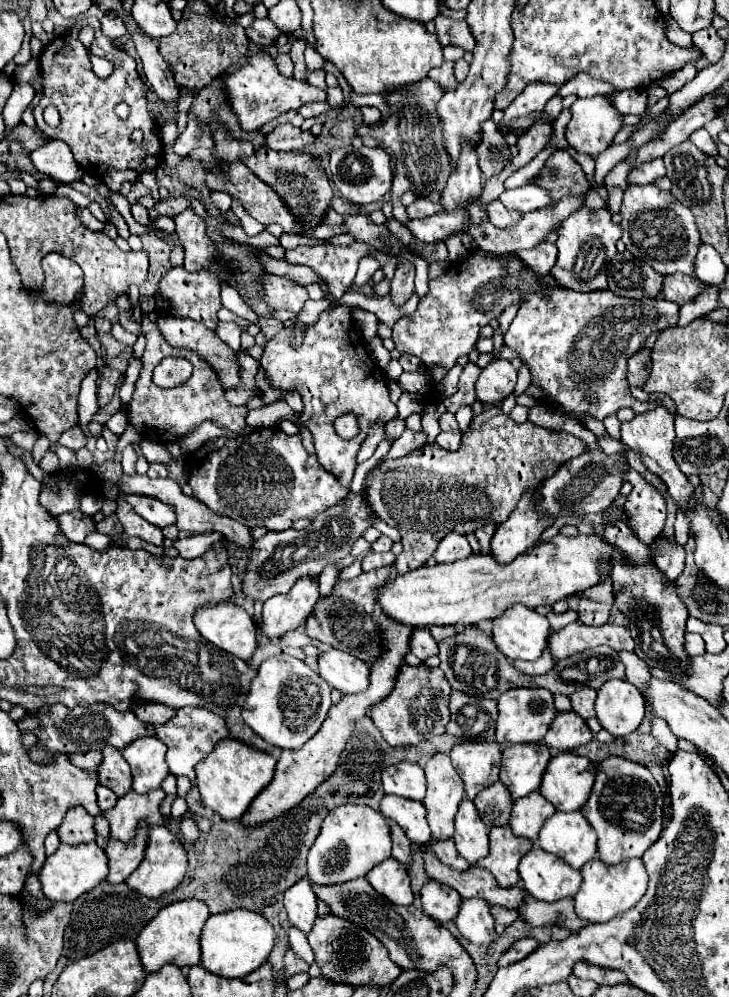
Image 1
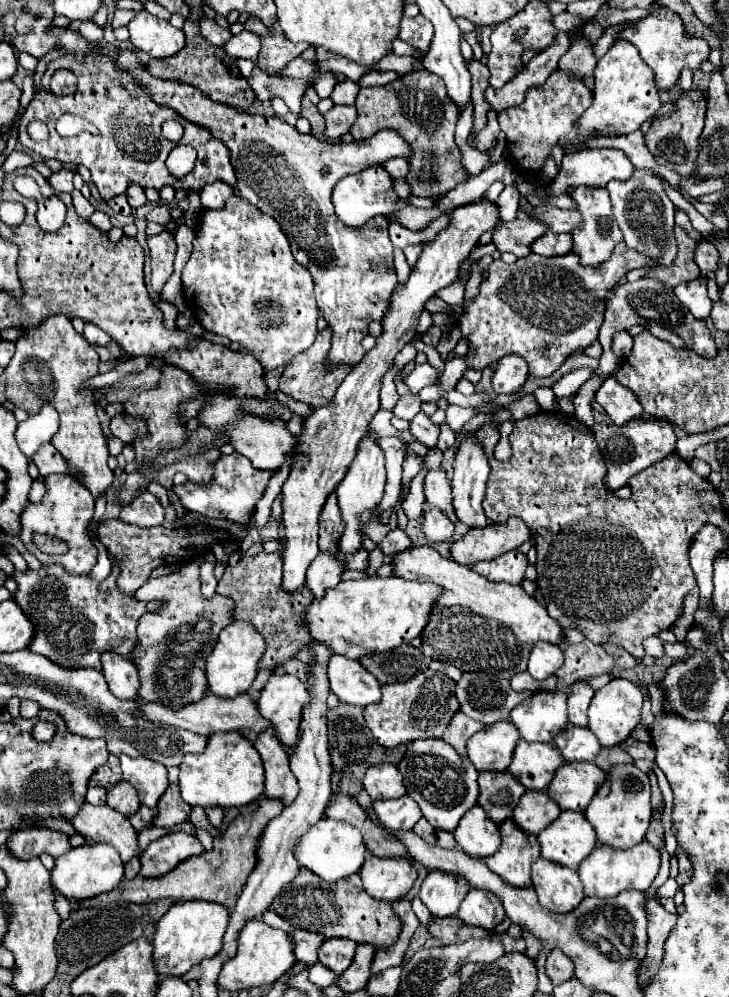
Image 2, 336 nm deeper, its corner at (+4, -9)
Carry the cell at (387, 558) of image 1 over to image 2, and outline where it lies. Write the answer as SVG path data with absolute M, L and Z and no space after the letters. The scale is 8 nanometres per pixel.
M359 550L357 554L349 554L349 558L345 558L345 564L351 570L367 570L369 554L365 550Z

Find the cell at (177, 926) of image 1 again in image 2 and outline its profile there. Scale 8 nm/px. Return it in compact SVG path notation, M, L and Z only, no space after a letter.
M179 900L163 914L155 926L153 962L159 976L183 976L205 958L213 958L221 950L221 940L227 930L229 912L221 904L205 900Z

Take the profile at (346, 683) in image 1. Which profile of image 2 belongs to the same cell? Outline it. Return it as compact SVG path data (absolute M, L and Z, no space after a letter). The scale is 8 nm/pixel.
M333 654L329 658L327 676L331 682L331 692L345 704L369 706L381 700L381 684L357 660Z

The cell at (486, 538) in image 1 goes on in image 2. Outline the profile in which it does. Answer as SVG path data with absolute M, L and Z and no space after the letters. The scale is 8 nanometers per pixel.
M467 434L459 446L453 462L453 506L459 522L469 528L485 528L489 522L483 514L481 502L485 498L485 486L489 476L489 464L485 452L475 442L475 434Z

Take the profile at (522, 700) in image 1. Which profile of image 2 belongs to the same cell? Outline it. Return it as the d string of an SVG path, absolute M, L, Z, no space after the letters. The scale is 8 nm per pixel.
M537 692L511 710L509 722L525 742L551 742L567 726L567 692Z

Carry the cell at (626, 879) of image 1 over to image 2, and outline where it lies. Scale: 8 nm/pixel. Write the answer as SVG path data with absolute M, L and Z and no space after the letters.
M645 840L629 850L611 850L609 846L595 846L595 850L579 866L579 878L583 882L585 896L611 898L625 890L649 890L653 878L659 872L659 858L659 852Z

